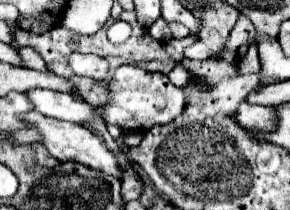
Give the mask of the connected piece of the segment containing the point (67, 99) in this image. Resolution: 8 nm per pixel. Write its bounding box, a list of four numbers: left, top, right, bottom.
[24,89,102,123]

